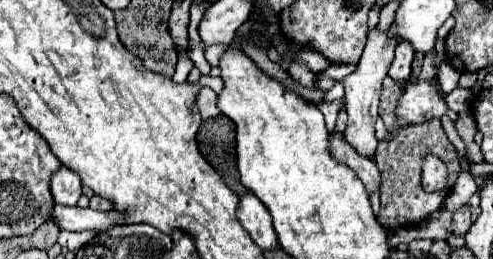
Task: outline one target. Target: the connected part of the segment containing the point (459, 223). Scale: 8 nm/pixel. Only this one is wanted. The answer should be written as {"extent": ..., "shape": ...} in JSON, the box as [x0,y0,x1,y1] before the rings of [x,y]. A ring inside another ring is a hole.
{"extent":[452,205,472,235],"shape":[[[464,205],[460,209],[456,209],[454,217],[452,217],[452,235],[464,235],[472,225],[472,207]]]}

